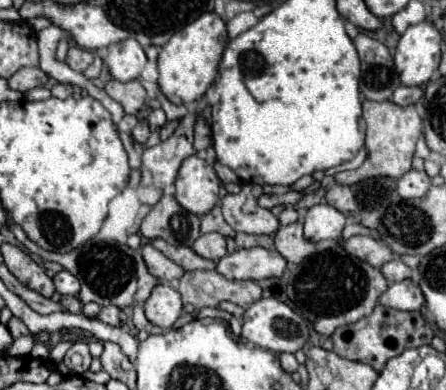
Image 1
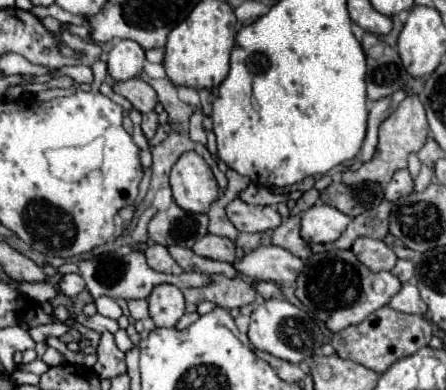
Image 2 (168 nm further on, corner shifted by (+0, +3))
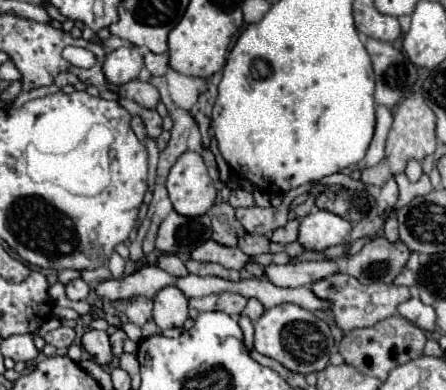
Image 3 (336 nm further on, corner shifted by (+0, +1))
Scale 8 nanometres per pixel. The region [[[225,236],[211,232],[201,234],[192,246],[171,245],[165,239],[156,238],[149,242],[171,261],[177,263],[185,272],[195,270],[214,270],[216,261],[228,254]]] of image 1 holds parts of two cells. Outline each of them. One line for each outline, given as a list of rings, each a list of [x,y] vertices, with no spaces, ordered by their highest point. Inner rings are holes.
[[[216,232],[201,234],[192,244],[193,251],[204,259],[217,261],[228,254],[225,238]]]
[[[156,238],[149,241],[155,249],[161,251],[163,255],[169,257],[171,261],[177,263],[185,272],[195,270],[214,270],[216,261],[204,259],[193,251],[192,246],[171,245],[165,242],[165,239]]]

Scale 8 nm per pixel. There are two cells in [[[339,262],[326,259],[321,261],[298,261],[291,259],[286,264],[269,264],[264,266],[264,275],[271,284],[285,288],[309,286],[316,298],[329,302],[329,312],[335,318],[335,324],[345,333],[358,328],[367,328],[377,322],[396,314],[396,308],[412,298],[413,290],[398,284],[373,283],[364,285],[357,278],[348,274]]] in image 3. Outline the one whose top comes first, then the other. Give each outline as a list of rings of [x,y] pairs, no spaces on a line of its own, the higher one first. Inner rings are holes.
[[[291,259],[286,264],[264,266],[264,275],[271,284],[285,288],[311,286],[313,282],[327,278],[330,274],[342,270],[339,262],[326,259],[321,261],[298,261]]]
[[[345,269],[313,282],[310,290],[319,300],[329,302],[330,308],[328,310],[333,314],[336,326],[341,328],[344,333],[373,326],[384,318],[393,316],[393,314],[396,314],[397,306],[414,295],[413,290],[409,291],[409,288],[394,283],[361,284],[357,278],[349,275]]]

